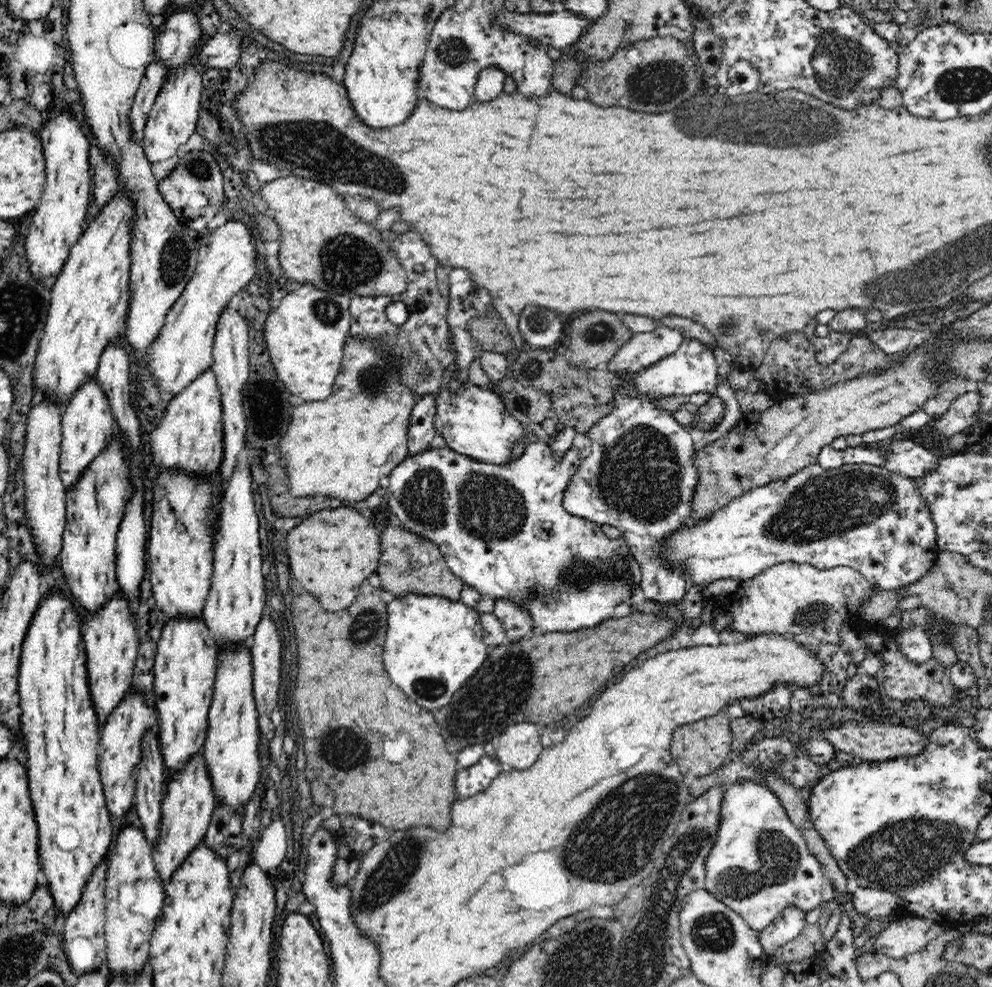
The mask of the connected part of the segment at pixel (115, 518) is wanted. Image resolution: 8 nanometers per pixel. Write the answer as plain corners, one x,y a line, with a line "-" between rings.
118,438
90,464
76,486
66,490
66,525
63,532
59,566
64,570
70,594
90,614
98,614
118,591
116,580
116,534
122,523
123,508
130,499
126,457

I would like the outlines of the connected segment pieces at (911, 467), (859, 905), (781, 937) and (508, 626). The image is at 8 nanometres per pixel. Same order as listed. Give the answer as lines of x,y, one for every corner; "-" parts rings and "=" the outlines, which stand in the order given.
912,440
892,441
888,446
890,450
894,450
894,462
882,468
890,472
896,472
902,476
914,474
914,478
922,478
922,466
926,466
926,462
934,462
934,454
914,444
=
856,888
852,892
852,905
858,915
879,919
891,915
894,908
898,908
900,897
896,893
890,893
884,889
=
790,905
765,929
759,932
758,941
764,949
764,954
773,952
798,937
807,926
802,909
=
500,598
500,600
496,600
496,608
493,613
499,618
507,641
512,642
527,638
533,633
532,617
523,604
517,604
517,602
514,604
507,598

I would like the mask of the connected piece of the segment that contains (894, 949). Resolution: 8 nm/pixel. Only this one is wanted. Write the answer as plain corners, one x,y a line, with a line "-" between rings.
910,917
888,923
874,938
873,947
890,958
902,958
927,946
944,928
932,920

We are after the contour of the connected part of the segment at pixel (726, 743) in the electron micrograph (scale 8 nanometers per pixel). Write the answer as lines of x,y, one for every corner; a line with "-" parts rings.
722,710
710,718
683,723
676,728
672,734
670,752
685,776
701,777
710,774
732,757
730,721
731,719
728,720
728,716

